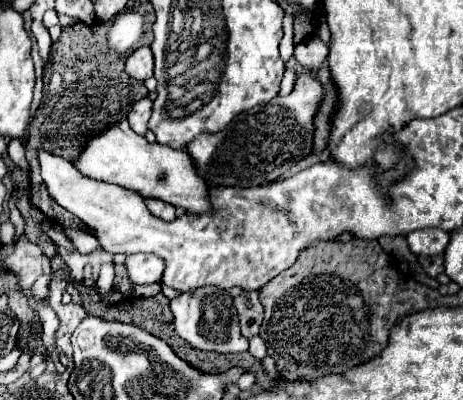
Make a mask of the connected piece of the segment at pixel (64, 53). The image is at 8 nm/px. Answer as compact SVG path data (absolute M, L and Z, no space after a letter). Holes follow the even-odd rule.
M76 22L74 26L62 28L62 36L58 42L52 44L50 62L44 70L44 96L42 104L30 124L30 142L26 150L26 160L30 164L30 202L50 220L72 226L82 232L92 234L82 222L62 222L62 208L56 206L54 200L50 200L50 194L46 192L46 184L42 184L40 172L38 172L38 148L46 148L50 154L60 154L64 160L78 160L78 154L82 152L84 144L106 130L106 126L118 124L122 118L128 116L128 110L132 104L148 96L148 90L144 82L134 80L126 74L124 66L116 64L112 58L112 50L108 50L106 40L104 42L90 42L90 24ZM52 74L60 74L62 84L58 88L50 86Z

